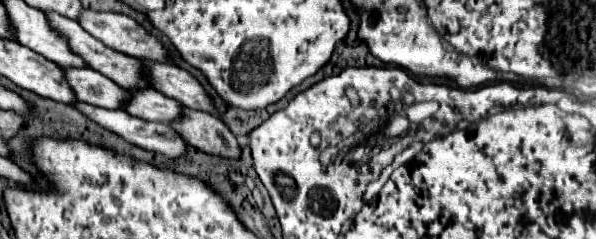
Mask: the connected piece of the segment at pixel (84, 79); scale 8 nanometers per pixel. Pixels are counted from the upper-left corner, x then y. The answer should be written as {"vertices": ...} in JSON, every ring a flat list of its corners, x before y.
{"vertices":[[67,66,61,68,77,100,101,108,123,108,123,102,129,98,125,88,117,86,113,80,91,68,67,68]]}

